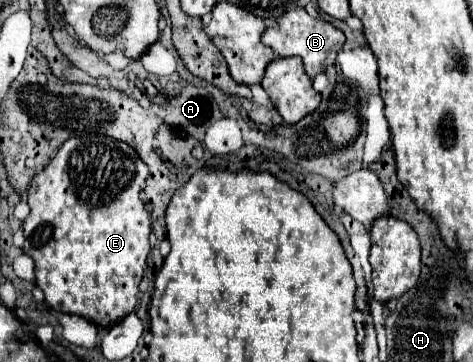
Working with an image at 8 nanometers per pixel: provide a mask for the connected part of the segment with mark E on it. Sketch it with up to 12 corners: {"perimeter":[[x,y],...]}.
{"perimeter":[[67,140],[29,186],[45,302],[109,326],[151,252],[147,164]]}

